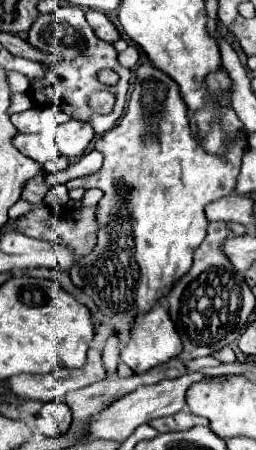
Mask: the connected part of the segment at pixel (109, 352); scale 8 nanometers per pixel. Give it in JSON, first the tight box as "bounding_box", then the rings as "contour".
{"bounding_box":[103,335,119,375],"contour":[[[109,335],[107,345],[105,345],[105,349],[103,349],[103,365],[105,365],[105,371],[107,371],[109,375],[115,373],[117,361],[119,361],[119,341],[115,339],[115,335]]]}

